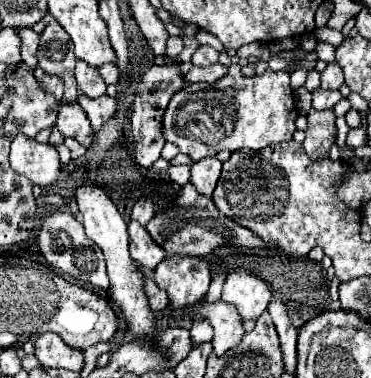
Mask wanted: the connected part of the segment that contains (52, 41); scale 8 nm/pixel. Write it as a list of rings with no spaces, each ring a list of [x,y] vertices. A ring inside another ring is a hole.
[[[51,21],[39,39],[39,67],[47,75],[57,75],[59,79],[63,79],[65,95],[61,101],[65,103],[75,101],[79,95],[75,77],[71,77],[75,63],[77,59],[71,51],[69,35],[63,31],[63,27],[59,27],[59,23]]]

